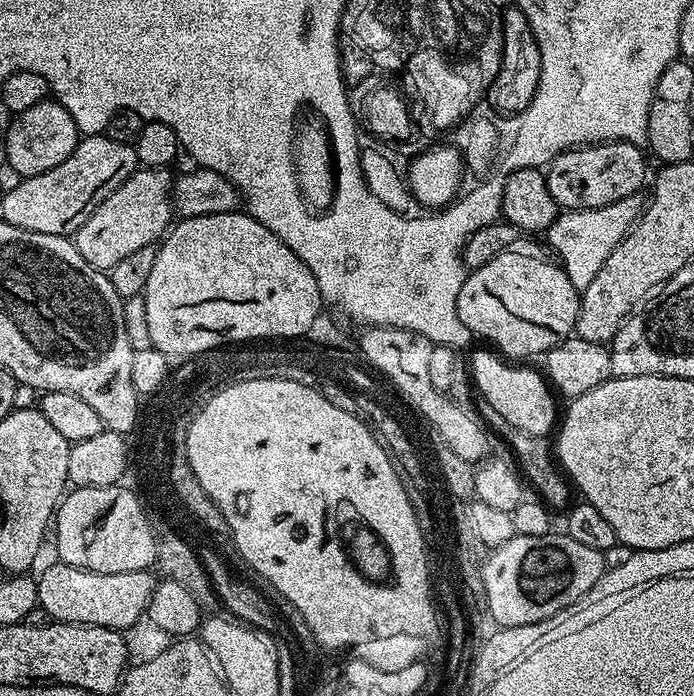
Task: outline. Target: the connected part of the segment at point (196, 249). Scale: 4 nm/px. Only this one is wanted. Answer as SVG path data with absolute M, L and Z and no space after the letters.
M247 211L186 216L179 222L173 223L167 235L159 241L154 267L150 269L150 278L146 278L142 293L150 342L159 352L165 352L169 358L174 358L178 352L192 352L196 350L196 338L210 338L212 334L216 334L217 341L265 333L303 337L310 326L321 319L318 282L306 262L302 262L278 234L270 234L270 230Z

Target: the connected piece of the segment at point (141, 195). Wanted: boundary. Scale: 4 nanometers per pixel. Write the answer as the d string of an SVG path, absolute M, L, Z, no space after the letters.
M145 168L133 172L110 198L106 198L86 218L86 222L75 234L74 243L78 254L90 262L90 266L110 270L122 262L134 250L142 246L153 246L169 231L174 220L172 185L174 176L168 168Z

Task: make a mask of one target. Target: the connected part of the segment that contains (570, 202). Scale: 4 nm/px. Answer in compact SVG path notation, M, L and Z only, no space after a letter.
M614 140L610 144L590 144L583 148L570 148L554 157L547 165L546 175L550 186L550 198L564 210L573 208L597 208L610 206L610 202L618 202L618 198L635 196L644 184L644 156L641 145L628 144L624 140Z

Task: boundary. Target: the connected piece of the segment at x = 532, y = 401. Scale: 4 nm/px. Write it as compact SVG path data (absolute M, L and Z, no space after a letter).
M495 351L492 352L476 352L472 356L472 380L477 388L475 391L486 398L486 402L490 402L490 406L494 406L494 410L498 410L498 414L502 414L502 418L510 422L510 426L526 430L526 434L547 437L548 431L551 428L553 431L558 424L557 397L549 381L541 373L540 377L534 369L515 368L512 365L515 363L501 358Z

